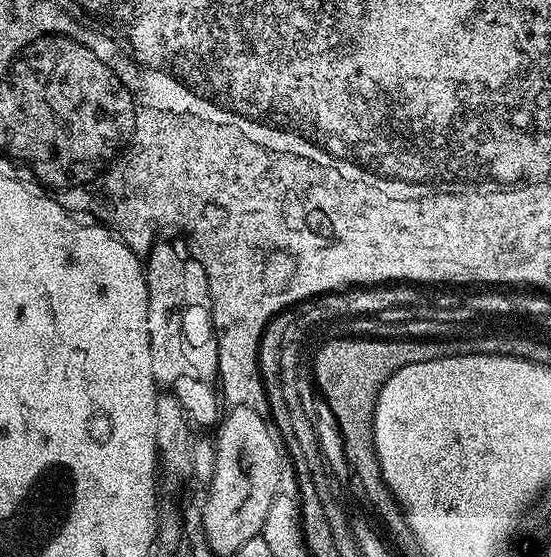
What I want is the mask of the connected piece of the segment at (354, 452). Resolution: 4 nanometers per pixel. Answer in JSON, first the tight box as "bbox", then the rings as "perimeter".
{"bbox":[314,336,436,518],"perimeter":[[[374,336],[359,337],[334,338],[331,342],[324,343],[314,358],[314,378],[318,381],[319,392],[326,397],[327,408],[338,421],[338,430],[342,433],[342,450],[354,473],[357,489],[361,491],[370,484],[370,492],[376,492],[376,500],[382,512],[390,518],[390,514],[394,514],[391,510],[394,493],[386,487],[374,451],[374,409],[378,388],[400,368],[413,362],[432,360],[436,355],[431,349],[430,340],[424,340],[420,346],[416,346],[412,340],[377,342],[377,337]]]}

